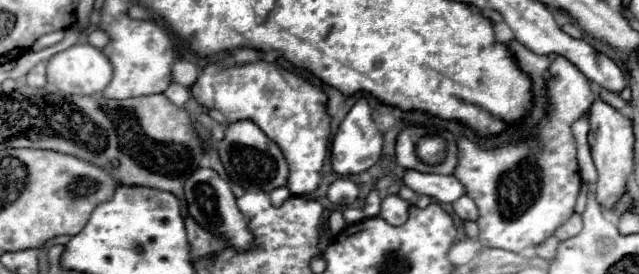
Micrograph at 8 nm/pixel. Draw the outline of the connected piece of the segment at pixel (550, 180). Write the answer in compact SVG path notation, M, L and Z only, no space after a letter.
M556 56L548 72L548 112L530 128L524 140L482 150L476 142L458 138L460 162L454 174L480 210L478 228L482 246L522 252L526 246L538 246L550 238L574 214L582 178L570 126L590 110L596 94L588 78L564 56Z

